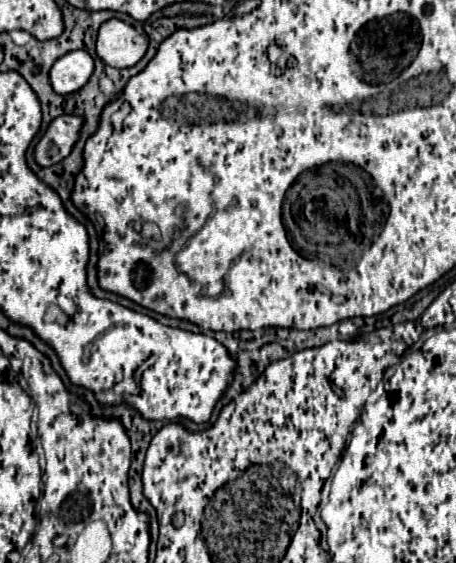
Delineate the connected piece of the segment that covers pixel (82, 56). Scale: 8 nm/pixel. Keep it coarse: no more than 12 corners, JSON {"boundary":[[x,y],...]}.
{"boundary":[[85,50],[61,56],[49,72],[57,94],[77,92],[93,72]]}

